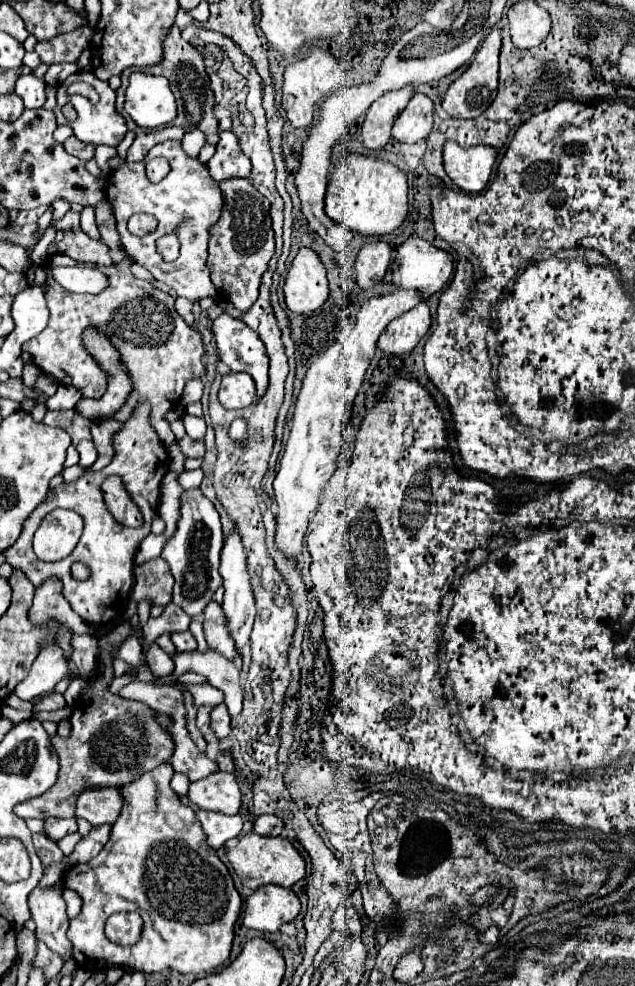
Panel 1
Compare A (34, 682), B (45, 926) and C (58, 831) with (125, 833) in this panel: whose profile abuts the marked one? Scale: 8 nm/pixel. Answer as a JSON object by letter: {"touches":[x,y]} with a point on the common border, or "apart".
{"A":"apart","B":{"touches":[69,940]},"C":"apart"}

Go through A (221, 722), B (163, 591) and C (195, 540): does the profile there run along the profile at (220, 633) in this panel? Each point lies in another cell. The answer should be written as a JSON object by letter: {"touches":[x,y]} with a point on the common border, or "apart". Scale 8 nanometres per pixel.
{"A":"apart","B":"apart","C":{"touches":[205,607]}}

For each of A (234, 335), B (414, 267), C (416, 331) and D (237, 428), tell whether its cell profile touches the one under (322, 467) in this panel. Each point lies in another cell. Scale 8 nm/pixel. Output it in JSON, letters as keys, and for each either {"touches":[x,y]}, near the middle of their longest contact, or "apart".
{"A":"apart","B":{"touches":[411,288]},"C":{"touches":[393,319]},"D":"apart"}

